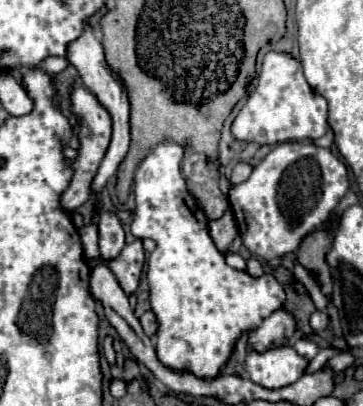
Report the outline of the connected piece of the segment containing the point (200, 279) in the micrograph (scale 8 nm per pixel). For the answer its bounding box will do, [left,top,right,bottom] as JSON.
[131,141,285,377]

